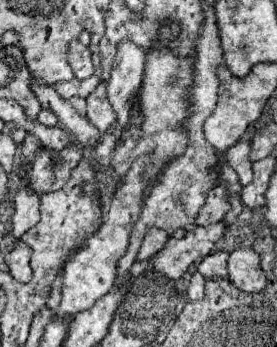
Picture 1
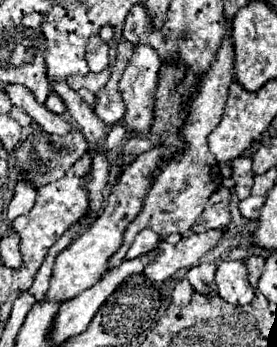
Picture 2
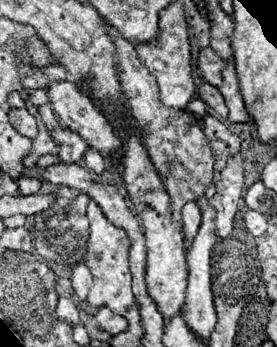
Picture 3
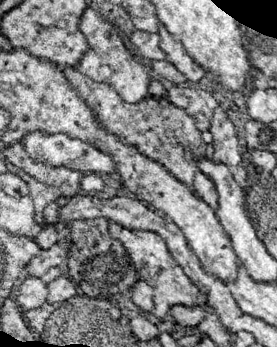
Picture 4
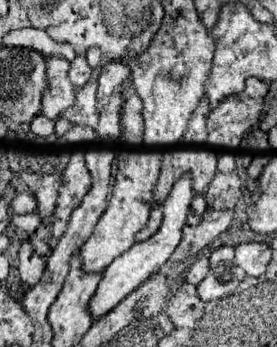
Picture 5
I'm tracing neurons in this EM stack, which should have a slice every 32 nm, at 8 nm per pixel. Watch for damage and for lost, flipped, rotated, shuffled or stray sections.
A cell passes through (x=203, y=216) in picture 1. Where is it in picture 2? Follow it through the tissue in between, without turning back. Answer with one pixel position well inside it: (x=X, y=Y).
(x=216, y=215)

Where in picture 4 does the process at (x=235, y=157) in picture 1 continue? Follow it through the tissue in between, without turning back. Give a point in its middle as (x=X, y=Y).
(x=164, y=68)

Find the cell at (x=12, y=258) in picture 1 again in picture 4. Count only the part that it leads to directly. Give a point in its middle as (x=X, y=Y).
(x=189, y=316)

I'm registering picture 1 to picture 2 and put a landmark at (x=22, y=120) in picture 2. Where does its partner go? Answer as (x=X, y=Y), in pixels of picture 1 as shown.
(x=16, y=135)

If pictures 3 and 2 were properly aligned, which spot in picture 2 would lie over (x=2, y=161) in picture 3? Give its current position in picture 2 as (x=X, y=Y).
(x=55, y=65)

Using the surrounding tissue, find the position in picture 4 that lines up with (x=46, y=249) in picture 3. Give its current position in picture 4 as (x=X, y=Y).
(x=94, y=285)

